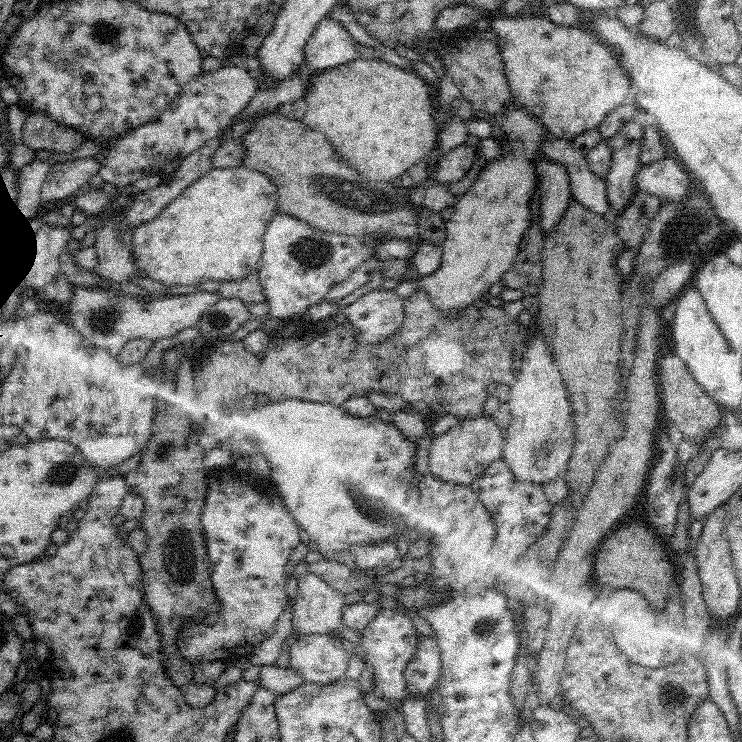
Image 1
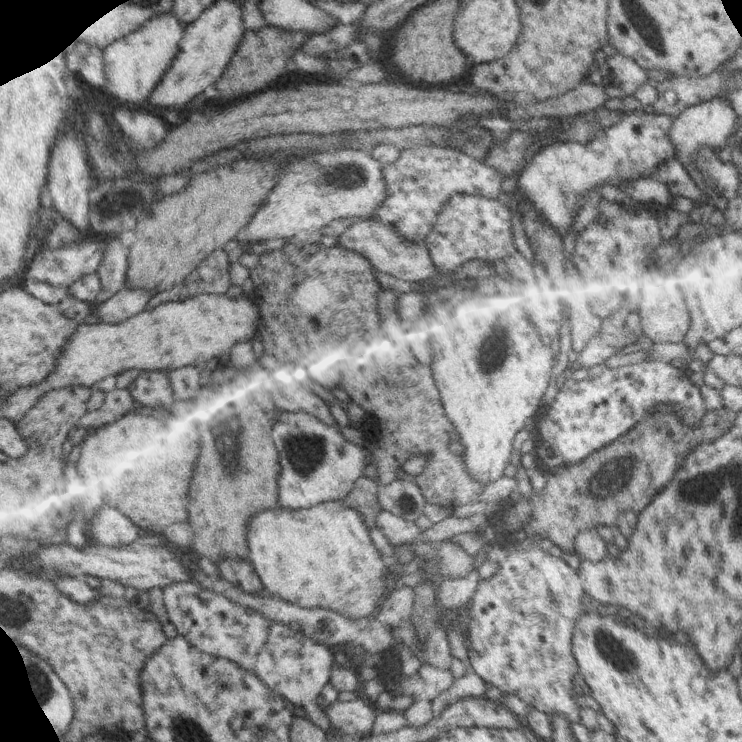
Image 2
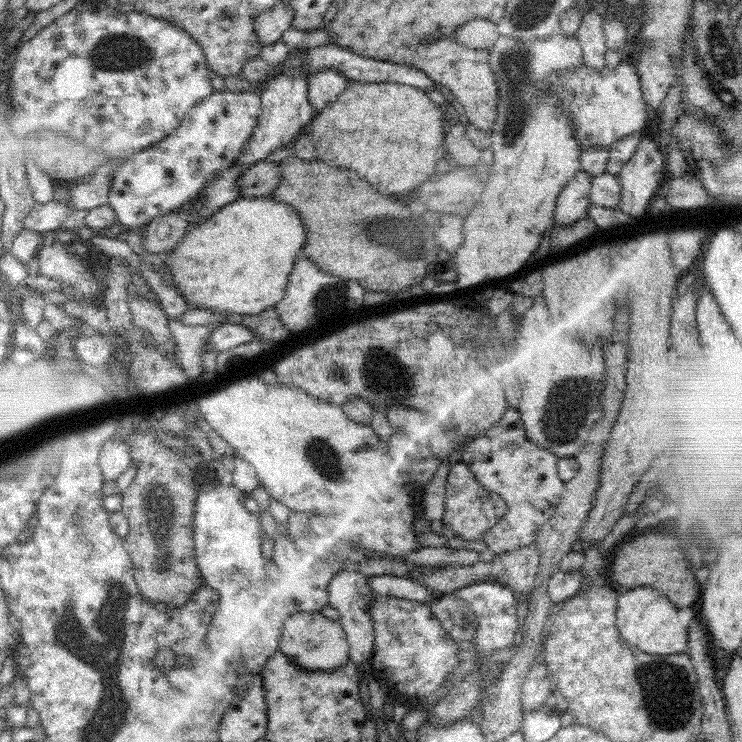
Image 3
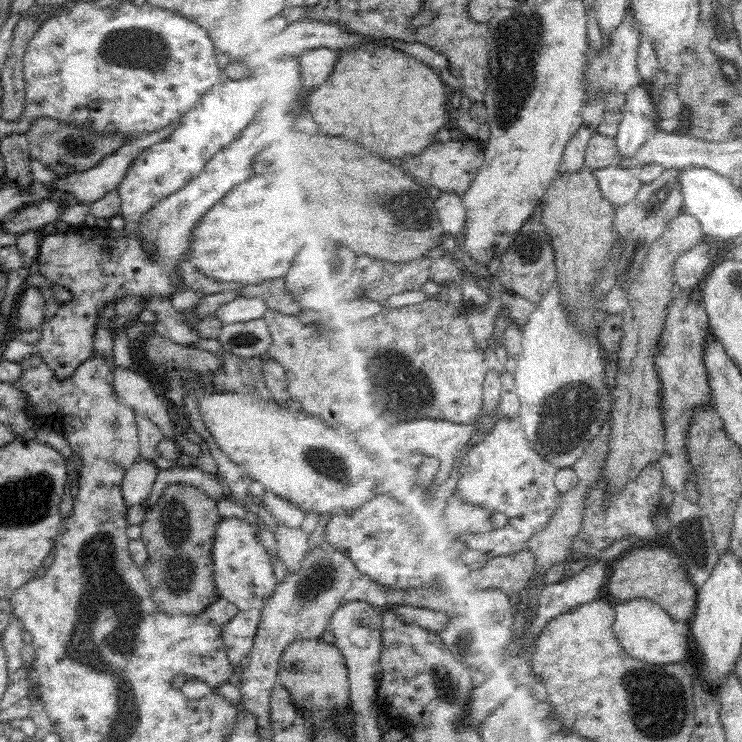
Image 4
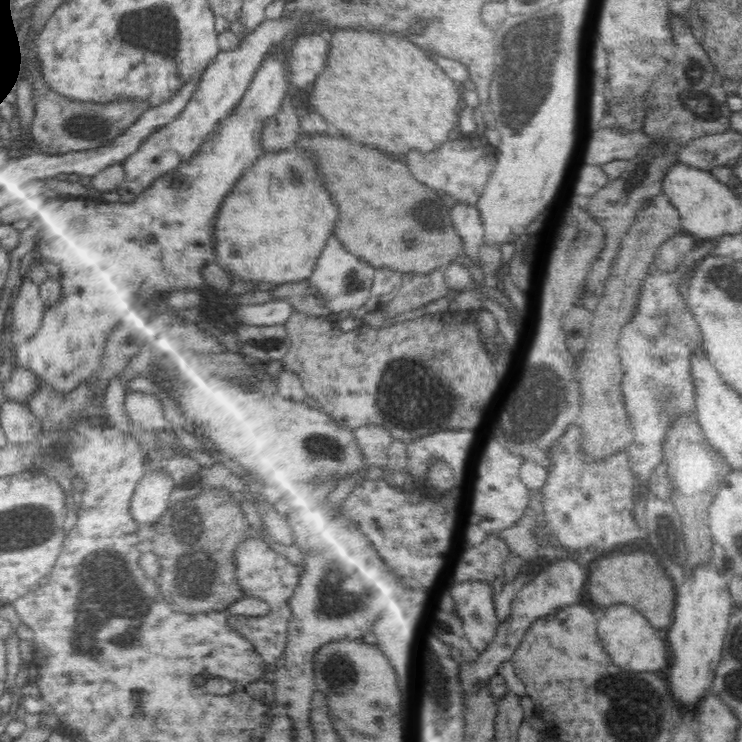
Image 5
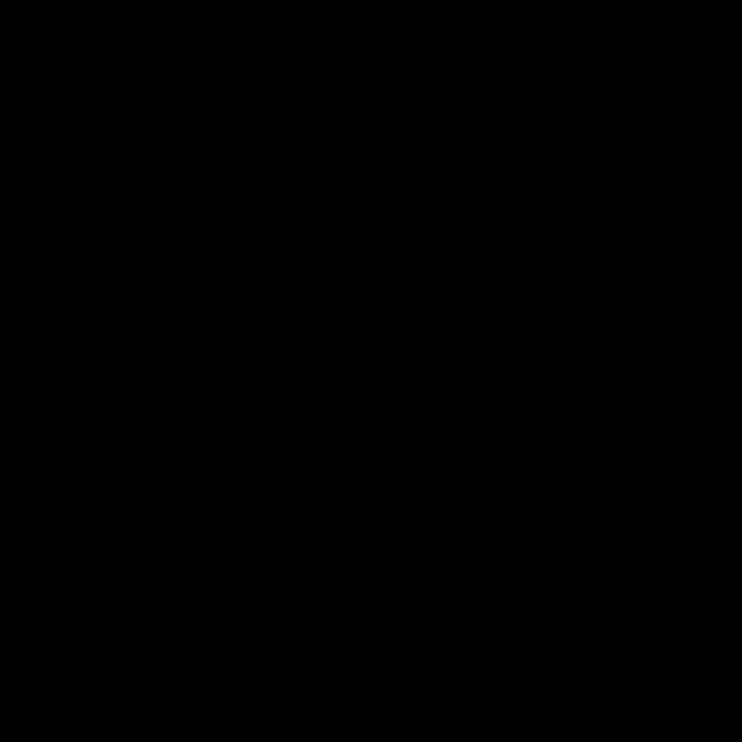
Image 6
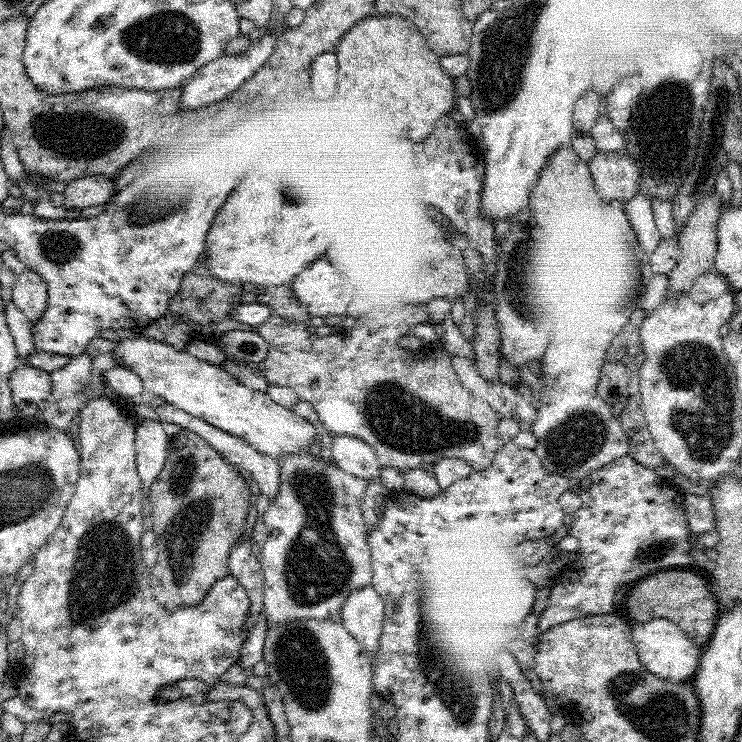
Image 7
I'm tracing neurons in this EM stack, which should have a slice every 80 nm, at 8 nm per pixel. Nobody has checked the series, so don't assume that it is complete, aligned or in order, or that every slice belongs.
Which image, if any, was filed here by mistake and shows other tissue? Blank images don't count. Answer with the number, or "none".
none

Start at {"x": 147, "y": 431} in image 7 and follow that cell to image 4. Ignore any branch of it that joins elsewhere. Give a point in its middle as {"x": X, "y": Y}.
{"x": 136, "y": 484}

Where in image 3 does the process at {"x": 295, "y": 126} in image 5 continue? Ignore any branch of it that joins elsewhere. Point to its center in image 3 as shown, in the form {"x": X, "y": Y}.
{"x": 260, "y": 181}

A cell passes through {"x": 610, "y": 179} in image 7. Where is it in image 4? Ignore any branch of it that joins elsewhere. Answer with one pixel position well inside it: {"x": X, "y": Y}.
{"x": 733, "y": 159}

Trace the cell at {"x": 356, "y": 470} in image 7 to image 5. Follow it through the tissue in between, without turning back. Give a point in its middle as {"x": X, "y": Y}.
{"x": 374, "y": 440}

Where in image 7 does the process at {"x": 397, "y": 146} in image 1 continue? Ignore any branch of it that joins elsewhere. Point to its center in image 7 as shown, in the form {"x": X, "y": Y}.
{"x": 387, "y": 74}

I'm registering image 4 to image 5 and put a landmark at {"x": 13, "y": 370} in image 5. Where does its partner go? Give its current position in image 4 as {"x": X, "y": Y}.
{"x": 15, "y": 360}

